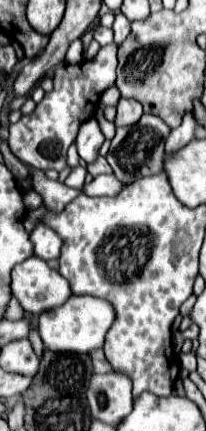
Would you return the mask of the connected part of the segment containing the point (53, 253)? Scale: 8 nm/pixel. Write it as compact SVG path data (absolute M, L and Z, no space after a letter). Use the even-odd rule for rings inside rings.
M37 225L31 233L31 241L35 245L35 255L41 257L43 261L49 259L59 259L61 255L61 247L63 247L63 239L49 227L45 225Z

